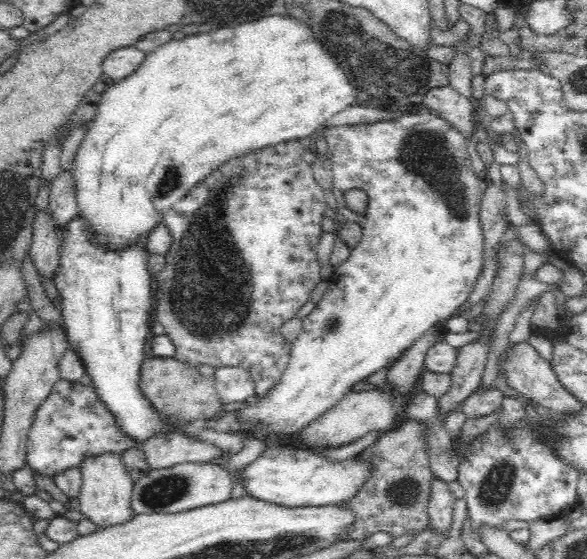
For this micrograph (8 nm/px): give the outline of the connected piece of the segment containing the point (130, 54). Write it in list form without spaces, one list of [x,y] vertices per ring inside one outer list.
[[[120,47],[112,51],[101,64],[102,73],[111,79],[122,80],[131,75],[144,62],[146,53],[136,47]]]

